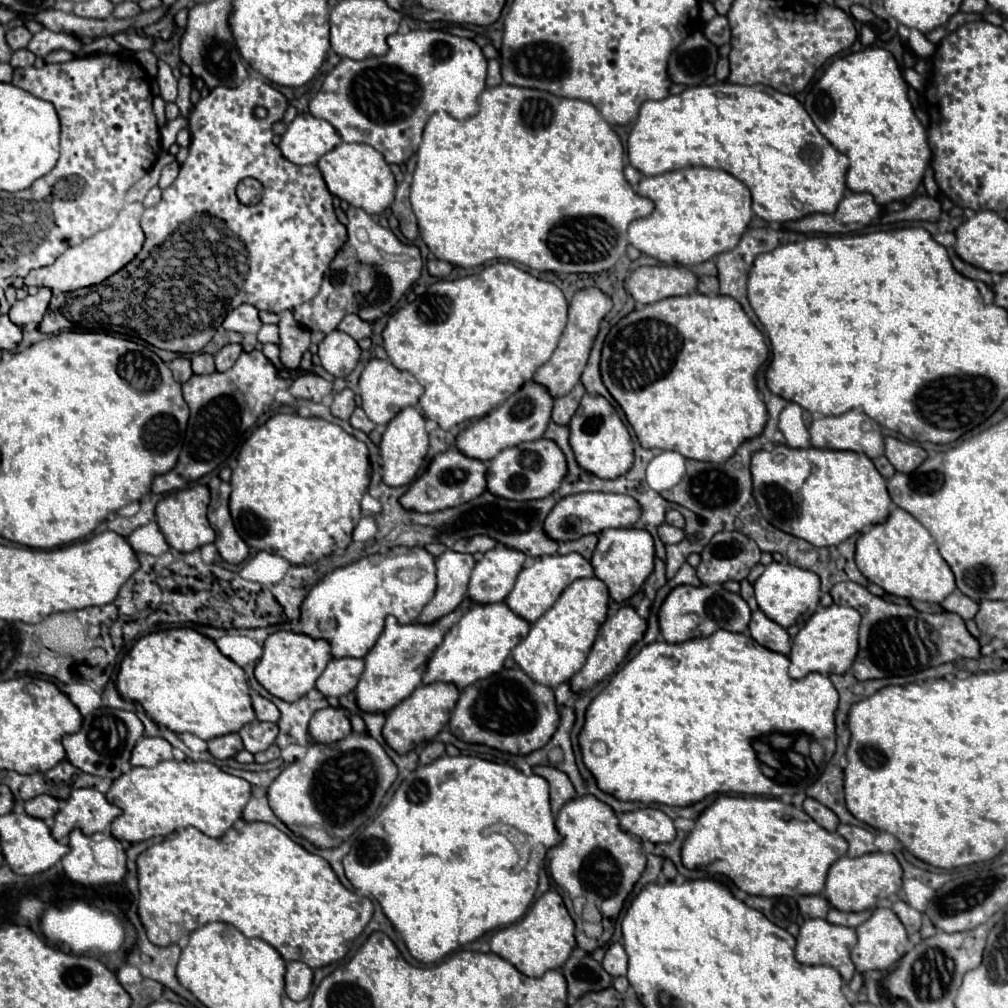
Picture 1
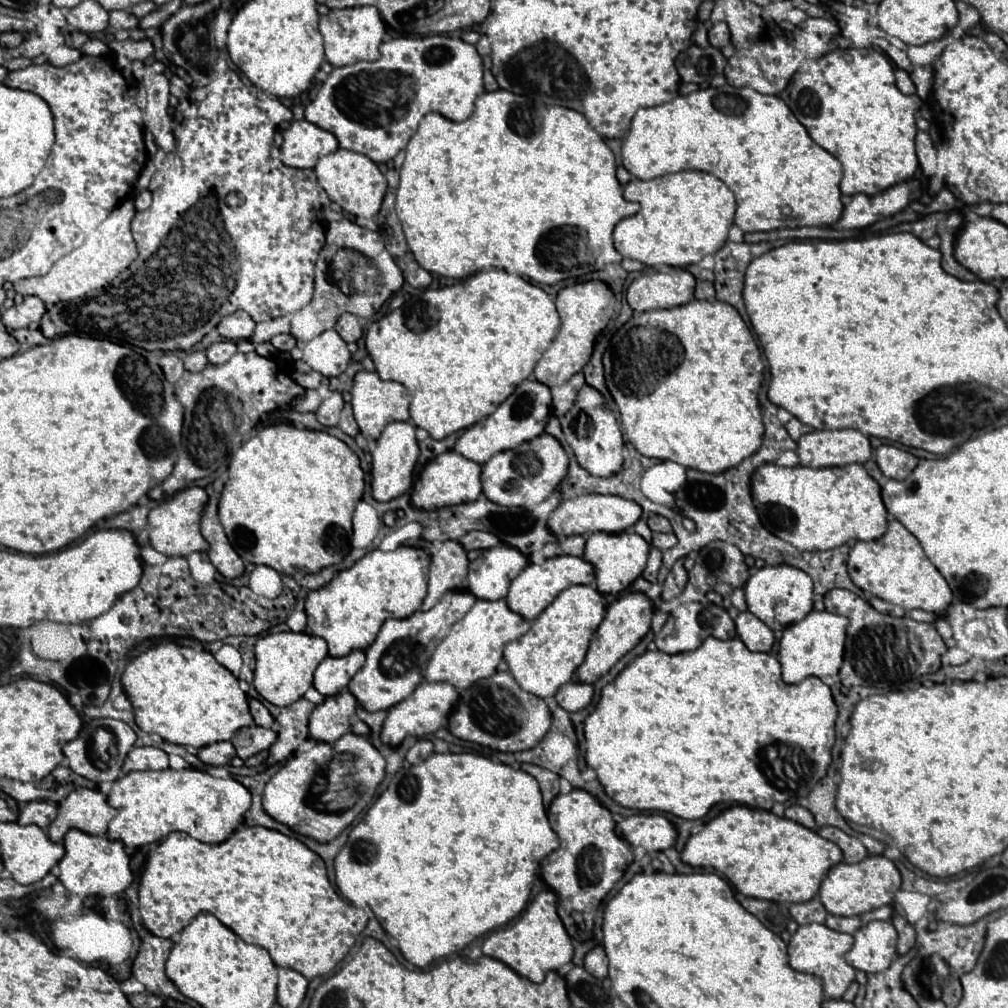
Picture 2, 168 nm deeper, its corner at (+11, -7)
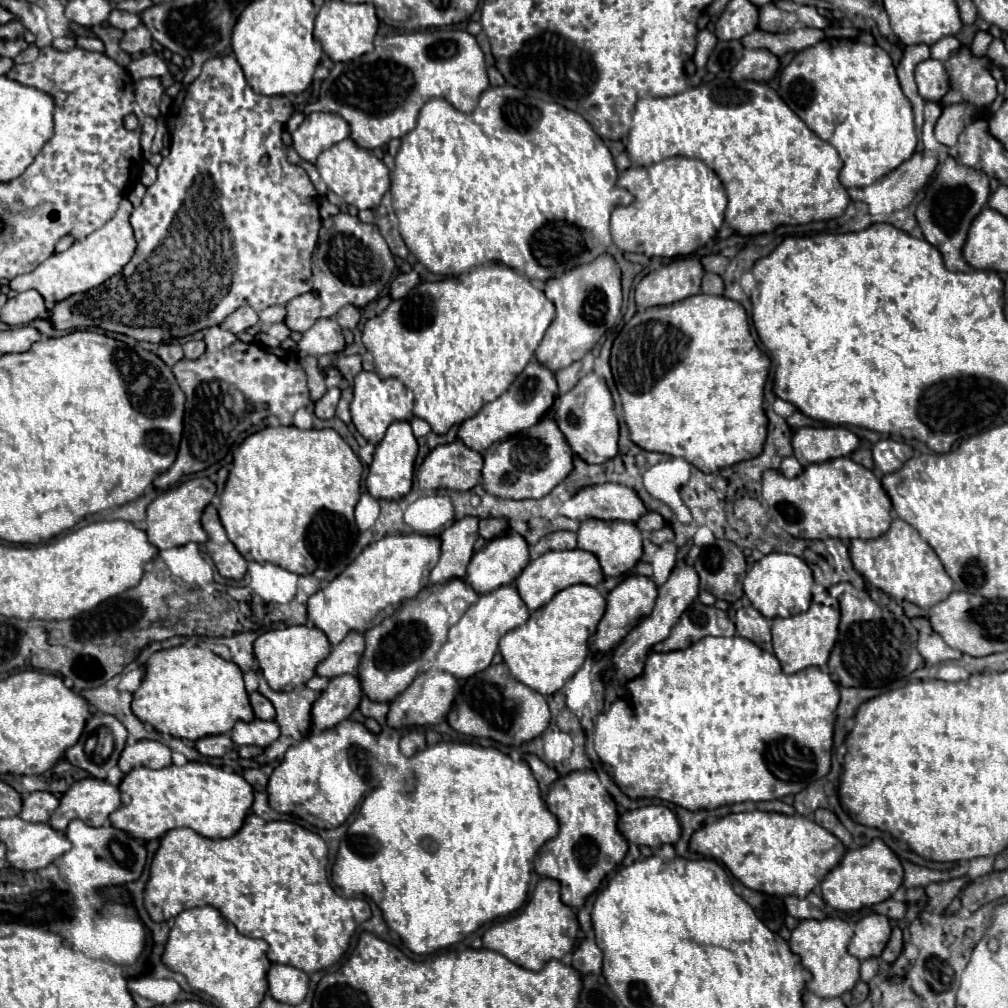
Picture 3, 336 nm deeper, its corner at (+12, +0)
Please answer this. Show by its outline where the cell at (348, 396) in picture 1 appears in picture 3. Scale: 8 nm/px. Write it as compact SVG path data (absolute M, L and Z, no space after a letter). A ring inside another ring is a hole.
M330 388L314 406L314 414L322 420L330 420L334 418L334 412L336 412L336 404L338 404L338 398L340 398L340 390L338 388Z

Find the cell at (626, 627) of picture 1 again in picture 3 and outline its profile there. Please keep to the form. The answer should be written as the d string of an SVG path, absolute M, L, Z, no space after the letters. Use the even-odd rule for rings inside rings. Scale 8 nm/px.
M630 574L626 576L610 594L608 594L608 608L606 614L602 616L596 634L590 638L590 646L596 654L604 654L610 648L614 648L616 644L620 644L620 640L624 640L624 636L644 618L648 616L648 612L652 612L654 608L654 600L656 600L656 584L652 578L648 576L640 576L640 574Z

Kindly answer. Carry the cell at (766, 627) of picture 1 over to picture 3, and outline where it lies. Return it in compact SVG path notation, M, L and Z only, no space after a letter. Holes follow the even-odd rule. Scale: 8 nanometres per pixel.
M742 606L736 612L736 632L754 644L770 642L770 620L764 618L754 606Z

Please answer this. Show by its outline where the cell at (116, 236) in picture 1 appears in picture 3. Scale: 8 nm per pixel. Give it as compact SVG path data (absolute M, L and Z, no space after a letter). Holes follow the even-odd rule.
M124 198L116 216L108 224L104 224L102 228L98 228L84 240L74 242L66 252L52 254L34 272L16 276L14 280L10 280L10 288L16 292L24 292L24 290L32 290L32 288L38 290L44 296L47 310L51 311L56 302L62 302L62 300L70 298L72 294L88 292L88 290L100 286L102 282L106 282L108 278L118 274L130 262L130 258L136 250L134 232L130 226L130 214L132 214L132 204Z

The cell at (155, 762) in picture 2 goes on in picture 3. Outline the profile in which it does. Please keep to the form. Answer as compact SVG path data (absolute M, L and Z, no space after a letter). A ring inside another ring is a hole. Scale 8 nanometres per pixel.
M138 740L132 746L126 746L118 766L124 774L128 774L132 768L146 766L152 770L160 770L172 764L172 750L156 740Z

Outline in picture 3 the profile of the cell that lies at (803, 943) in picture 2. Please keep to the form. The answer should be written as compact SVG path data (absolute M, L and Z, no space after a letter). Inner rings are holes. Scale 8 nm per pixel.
M824 918L824 920L802 920L790 938L790 948L802 960L802 966L812 974L812 980L806 984L810 992L820 998L840 998L850 992L860 980L860 960L848 954L848 942L854 936L850 924L842 918Z

